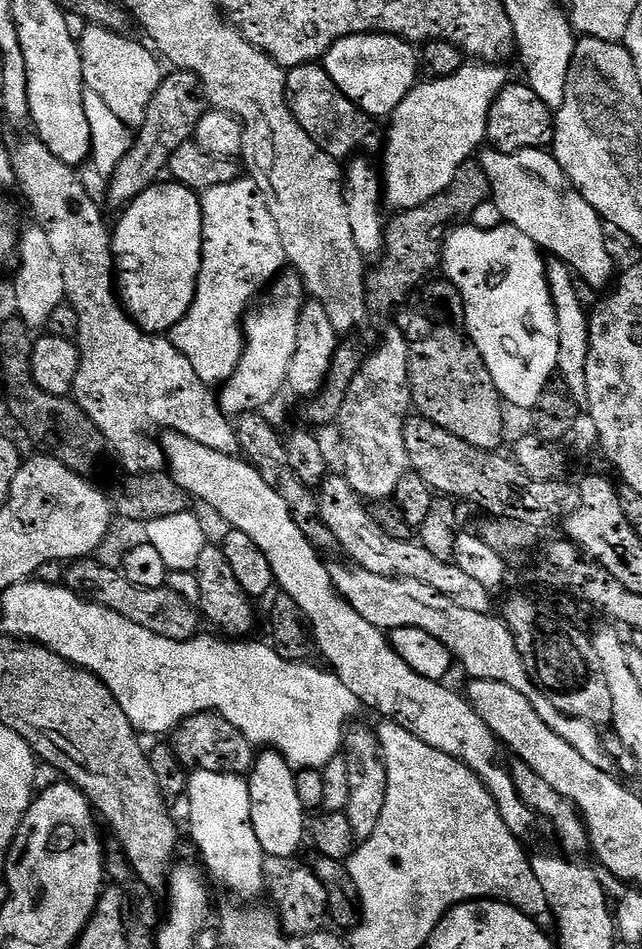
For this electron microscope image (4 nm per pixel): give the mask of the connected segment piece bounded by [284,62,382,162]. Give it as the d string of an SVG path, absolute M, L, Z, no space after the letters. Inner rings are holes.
M319 63L303 64L297 68L287 69L286 98L288 108L294 114L298 126L310 134L310 138L326 154L330 154L337 162L347 161L355 157L359 148L379 149L382 136L376 133L373 117L366 115L357 104L350 102L338 86L326 74L326 70Z

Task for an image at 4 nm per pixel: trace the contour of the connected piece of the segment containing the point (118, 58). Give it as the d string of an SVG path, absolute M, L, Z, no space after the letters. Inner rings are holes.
M88 31L92 32L79 33L78 36L85 89L98 94L98 98L110 106L110 111L117 118L122 118L127 128L139 130L150 106L150 98L154 98L162 79L161 61L157 53L151 47L143 48L138 41L131 40L128 34Z

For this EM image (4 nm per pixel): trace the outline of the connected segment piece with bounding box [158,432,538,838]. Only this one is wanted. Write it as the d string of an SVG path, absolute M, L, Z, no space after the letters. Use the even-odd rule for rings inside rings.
M164 432L161 437L159 437L158 443L164 450L164 463L166 465L167 475L171 476L172 481L174 481L174 483L176 483L177 486L182 489L182 491L187 492L193 501L201 500L201 502L204 503L206 507L213 508L213 510L216 511L217 514L220 515L226 523L228 523L227 527L229 529L241 532L242 534L247 534L249 538L254 538L254 542L258 546L258 550L262 550L262 554L266 554L266 562L270 562L272 579L278 585L278 588L280 588L279 591L289 596L290 598L293 598L294 602L297 602L298 606L301 606L302 612L306 614L306 618L311 624L313 643L315 644L317 651L321 652L321 654L326 658L327 662L329 663L327 665L336 673L336 676L339 678L342 684L346 686L346 688L360 700L361 705L364 705L367 709L368 707L372 708L374 711L384 716L382 718L387 718L389 721L391 721L391 723L402 726L407 730L407 732L414 734L414 738L418 738L422 742L426 742L426 746L434 746L434 750L442 750L442 754L450 754L450 758L454 758L458 762L465 764L465 766L467 766L467 768L471 770L475 776L480 777L480 781L484 783L484 787L487 788L488 793L492 795L492 800L498 806L498 810L502 814L502 818L506 822L508 829L510 829L517 838L524 838L524 835L526 835L527 832L535 826L536 820L538 821L537 813L534 811L531 803L529 803L529 801L522 795L522 792L516 788L511 773L506 770L503 772L503 770L500 769L500 764L498 761L496 761L496 755L498 755L499 752L502 752L501 745L498 743L495 734L486 726L486 722L482 722L482 718L478 718L478 714L472 708L471 704L468 703L467 699L461 693L458 695L454 691L450 690L448 687L446 687L445 683L423 678L423 676L418 674L416 671L411 670L410 666L407 666L406 662L403 662L402 658L399 658L397 652L392 648L391 641L389 640L389 637L383 632L383 629L374 626L370 622L367 622L366 618L362 618L362 616L358 614L358 612L354 610L354 608L350 606L349 603L346 603L345 600L341 598L340 592L337 591L335 586L333 586L333 578L329 565L326 566L322 562L321 558L319 557L321 556L319 554L319 551L313 547L312 543L306 538L304 534L302 534L301 528L297 526L296 522L294 522L294 518L290 514L290 510L286 506L286 502L283 500L283 498L281 498L280 495L278 495L278 493L276 493L276 491L269 486L269 484L262 482L262 474L258 474L258 470L252 467L252 465L249 464L247 460L239 458L237 455L227 456L226 454L222 454L216 450L210 450L208 446L202 446L198 442L194 442L190 438L186 438L177 432Z

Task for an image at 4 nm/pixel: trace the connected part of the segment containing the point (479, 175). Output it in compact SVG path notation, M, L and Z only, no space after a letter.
M470 159L460 167L458 174L454 174L450 186L446 186L442 194L417 208L397 211L393 215L396 217L387 221L384 230L384 250L378 260L380 269L369 271L366 276L369 305L389 304L396 308L416 287L419 289L426 278L433 275L431 272L440 268L440 252L448 233L460 225L467 225L474 210L491 194L492 183L486 178L482 166Z

